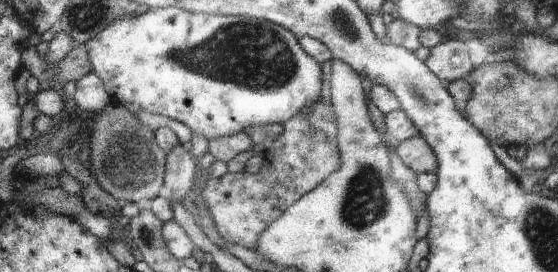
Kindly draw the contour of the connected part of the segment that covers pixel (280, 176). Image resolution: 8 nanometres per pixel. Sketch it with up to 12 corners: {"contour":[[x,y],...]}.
{"contour":[[333,103],[290,118],[257,174],[209,176],[227,244],[258,238],[340,168]]}

